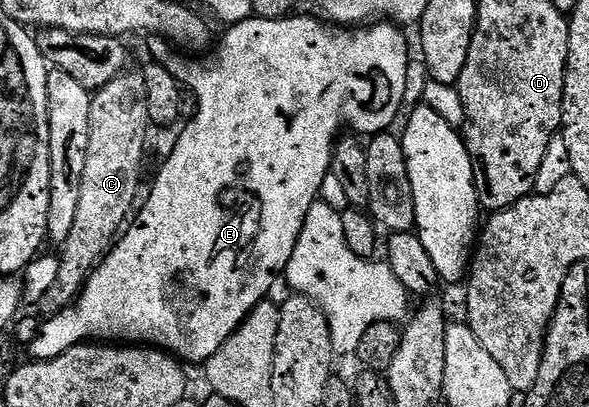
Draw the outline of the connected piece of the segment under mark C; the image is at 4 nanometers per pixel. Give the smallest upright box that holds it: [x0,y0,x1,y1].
[39,69,151,317]

